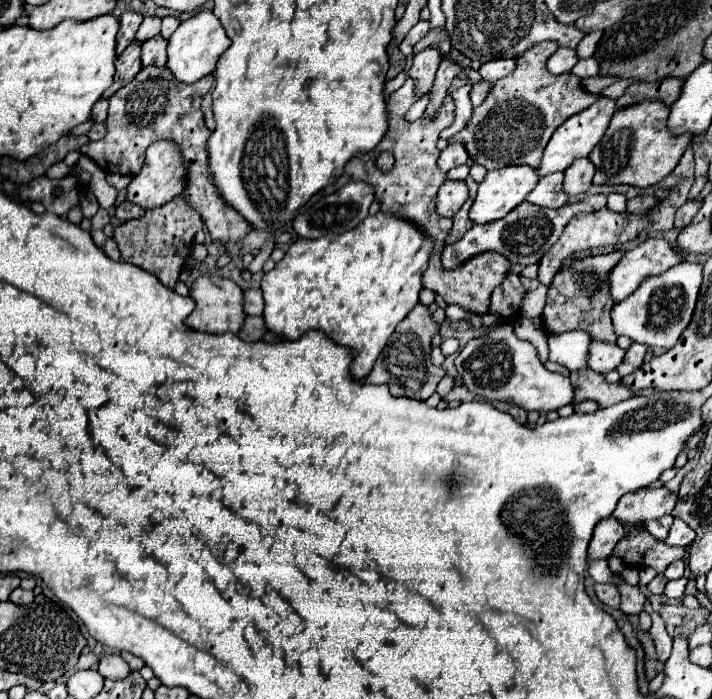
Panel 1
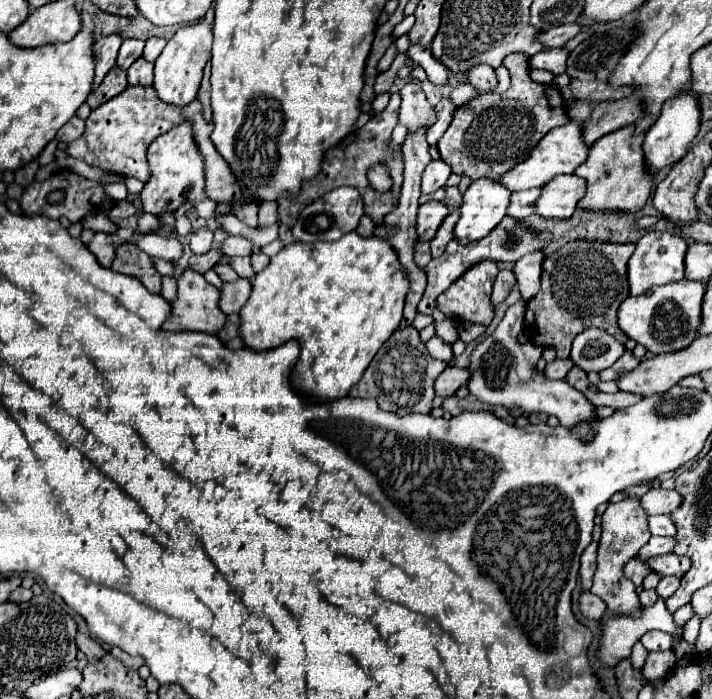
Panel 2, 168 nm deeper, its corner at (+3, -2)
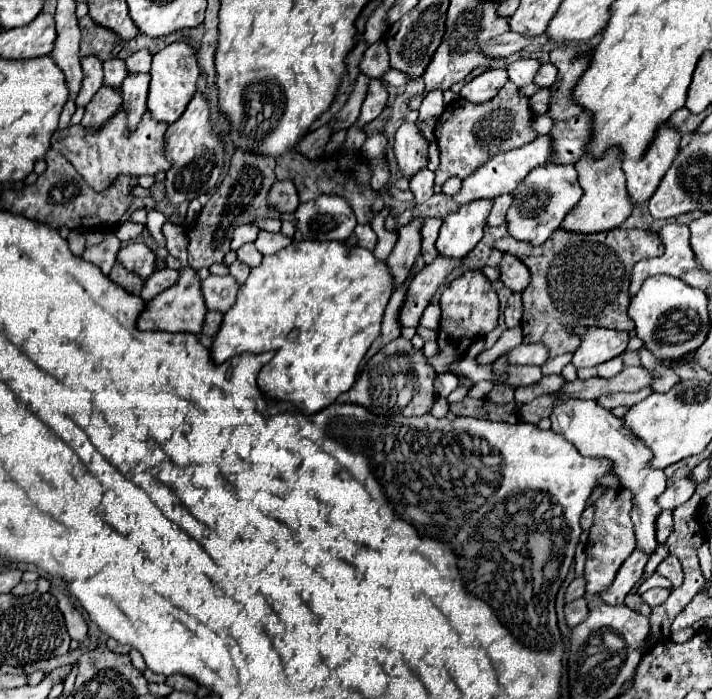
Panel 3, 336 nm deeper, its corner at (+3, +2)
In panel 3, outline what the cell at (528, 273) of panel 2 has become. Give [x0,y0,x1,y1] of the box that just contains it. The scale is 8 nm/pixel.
[499,254,531,292]

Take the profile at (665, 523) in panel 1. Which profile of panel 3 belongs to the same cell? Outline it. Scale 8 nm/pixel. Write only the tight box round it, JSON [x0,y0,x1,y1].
[657,510,673,544]

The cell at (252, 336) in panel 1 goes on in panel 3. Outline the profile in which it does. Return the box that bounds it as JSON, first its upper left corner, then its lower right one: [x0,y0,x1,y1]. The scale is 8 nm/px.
[201,312,223,338]

